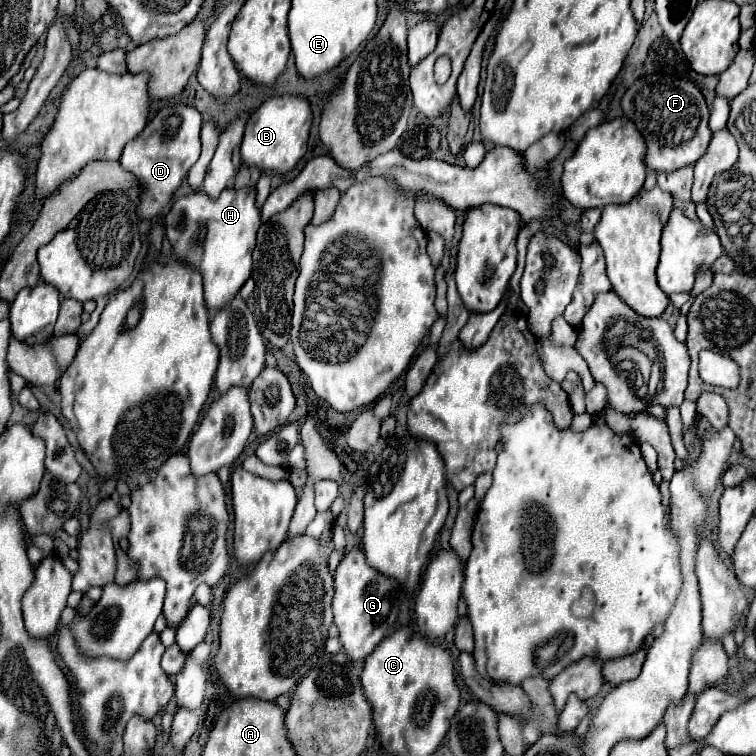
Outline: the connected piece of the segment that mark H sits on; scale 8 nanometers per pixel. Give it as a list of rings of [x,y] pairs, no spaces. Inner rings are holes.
[[[252,186],[226,188],[216,200],[204,192],[194,192],[178,198],[166,214],[166,234],[174,256],[202,272],[204,298],[210,310],[220,310],[250,278],[258,228],[260,210],[256,208],[256,188]]]

